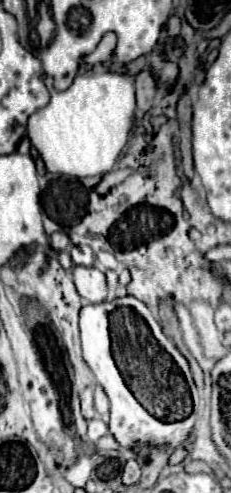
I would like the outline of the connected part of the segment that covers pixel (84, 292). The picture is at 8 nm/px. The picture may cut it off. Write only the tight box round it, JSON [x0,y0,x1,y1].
[71,266,107,304]

